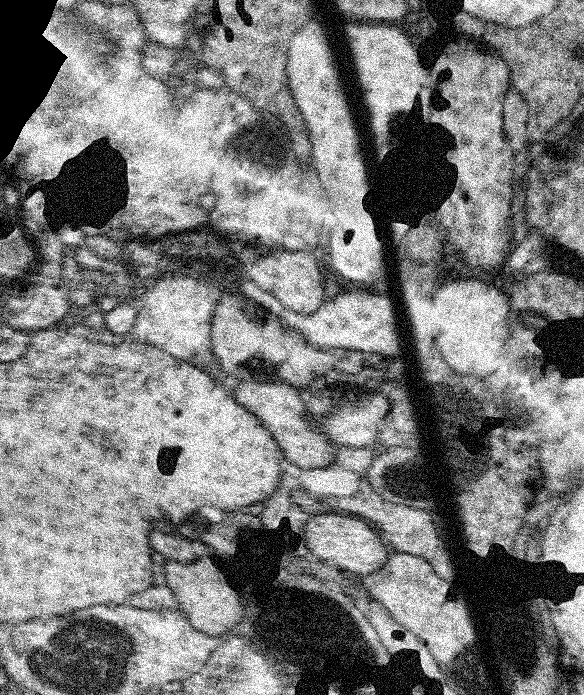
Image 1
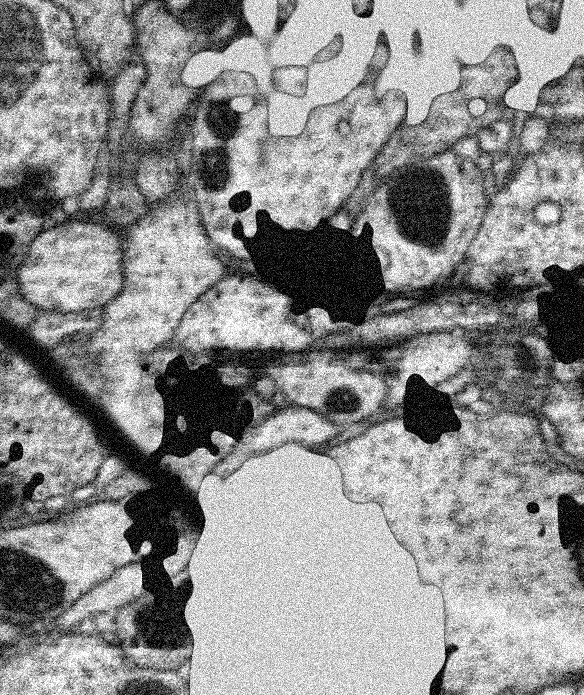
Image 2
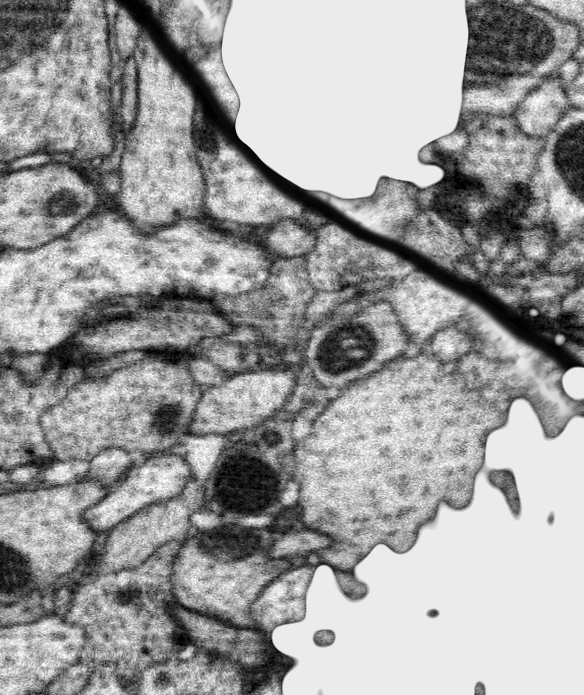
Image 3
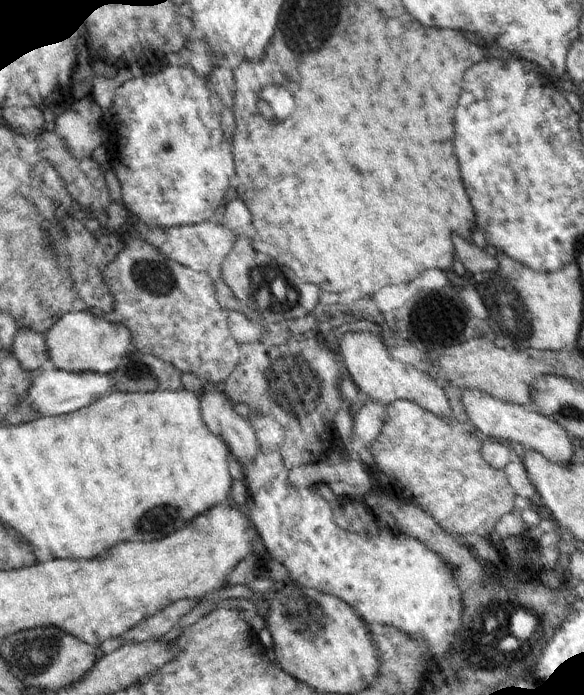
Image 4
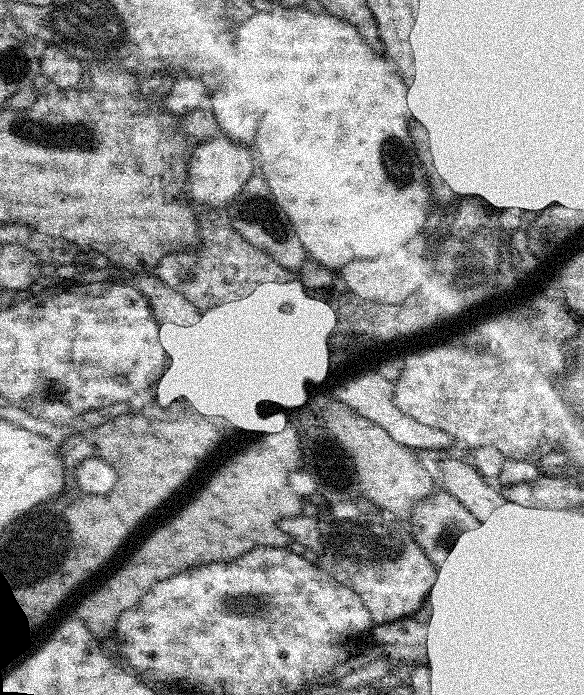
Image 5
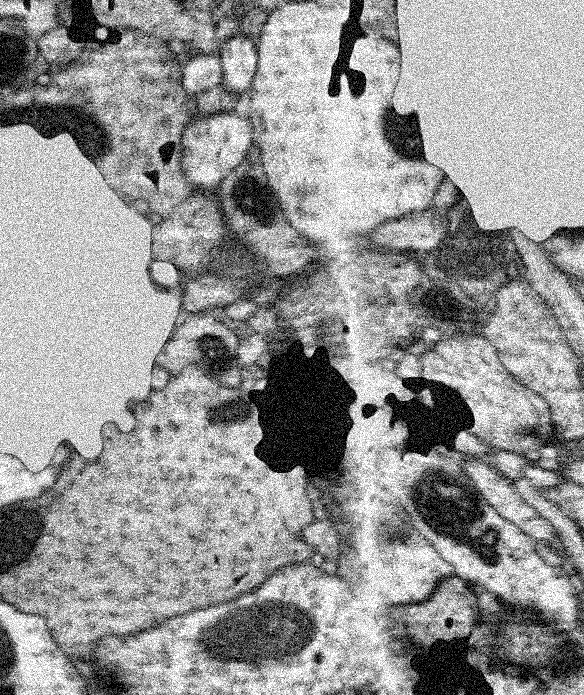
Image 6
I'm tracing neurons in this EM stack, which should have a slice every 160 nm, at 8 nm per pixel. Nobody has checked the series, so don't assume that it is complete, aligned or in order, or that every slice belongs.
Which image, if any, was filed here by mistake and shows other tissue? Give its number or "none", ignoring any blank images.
none

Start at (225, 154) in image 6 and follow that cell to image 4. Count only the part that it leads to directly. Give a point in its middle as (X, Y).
(79, 342)

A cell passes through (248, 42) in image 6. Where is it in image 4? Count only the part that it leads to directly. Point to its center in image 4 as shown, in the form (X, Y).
(54, 392)

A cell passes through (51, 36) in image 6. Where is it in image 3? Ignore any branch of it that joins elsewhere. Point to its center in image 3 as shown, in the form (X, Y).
(540, 110)

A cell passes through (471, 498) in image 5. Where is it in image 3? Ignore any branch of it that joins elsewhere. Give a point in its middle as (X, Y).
(157, 479)

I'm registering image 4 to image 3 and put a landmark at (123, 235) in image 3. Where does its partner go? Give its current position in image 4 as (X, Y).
(293, 532)

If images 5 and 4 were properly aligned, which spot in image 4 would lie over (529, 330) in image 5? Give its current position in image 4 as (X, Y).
(432, 573)

